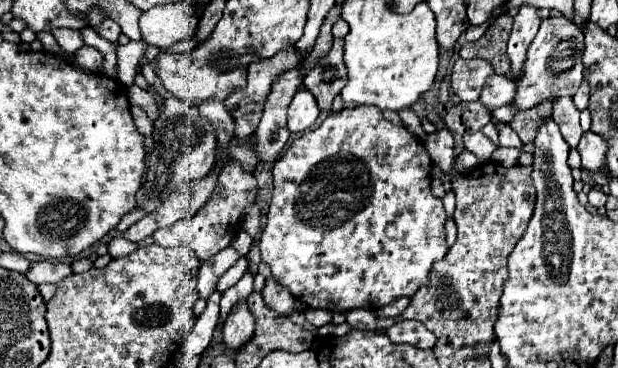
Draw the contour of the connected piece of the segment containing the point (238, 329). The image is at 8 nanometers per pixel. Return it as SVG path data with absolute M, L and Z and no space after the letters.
M239 300L233 310L229 312L229 316L225 318L223 324L223 344L231 350L239 350L243 344L247 344L253 336L255 330L255 320L253 314L249 312L245 300Z

